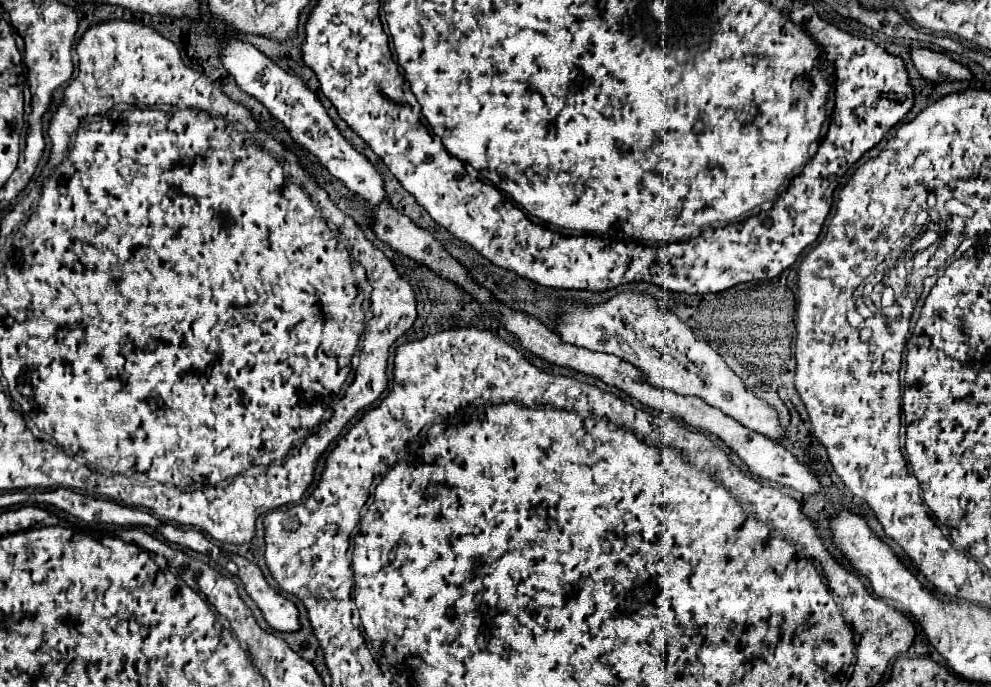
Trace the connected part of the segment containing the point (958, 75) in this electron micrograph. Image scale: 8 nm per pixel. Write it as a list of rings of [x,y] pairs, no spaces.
[[[910,48],[910,58],[912,58],[918,74],[930,82],[972,78],[968,68],[964,68],[962,64],[958,64],[930,48]]]

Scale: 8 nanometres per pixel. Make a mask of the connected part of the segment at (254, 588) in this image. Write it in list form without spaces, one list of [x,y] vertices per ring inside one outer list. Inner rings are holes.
[[[233,555],[226,569],[244,582],[248,596],[262,610],[264,620],[278,632],[296,632],[300,628],[298,608],[282,598],[270,584],[264,580],[260,568],[244,557]]]

